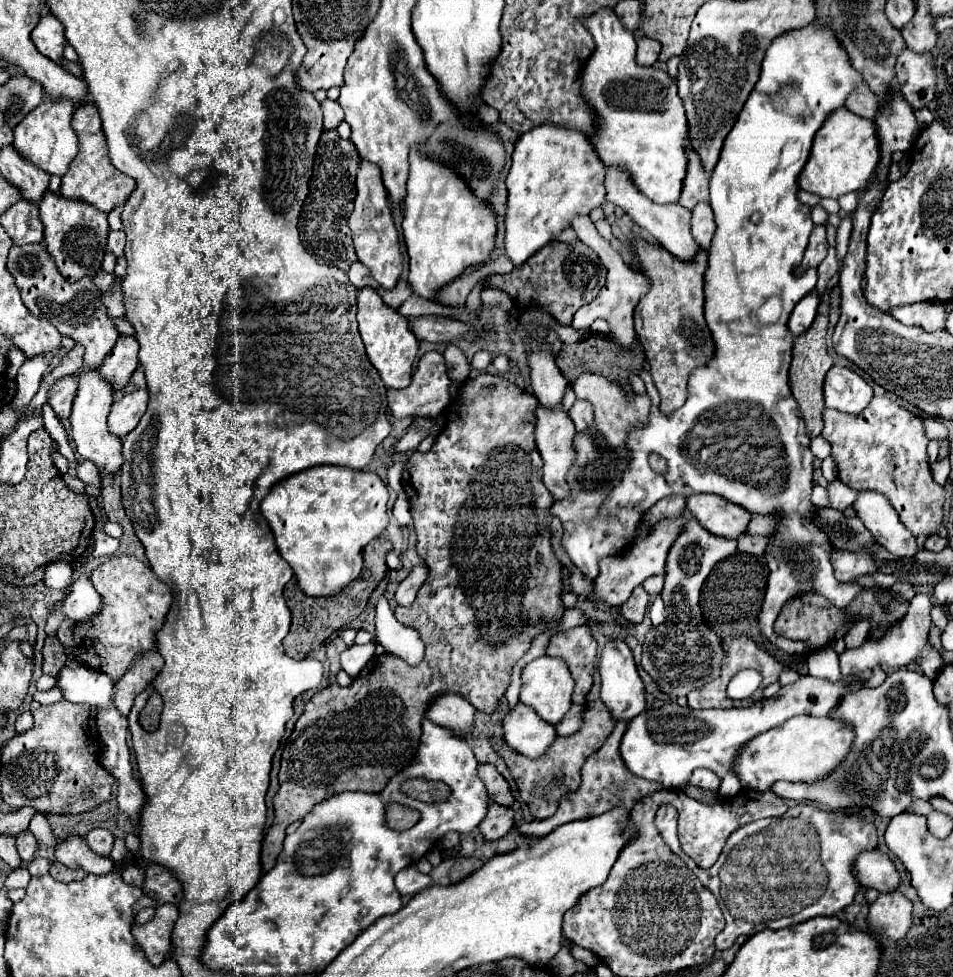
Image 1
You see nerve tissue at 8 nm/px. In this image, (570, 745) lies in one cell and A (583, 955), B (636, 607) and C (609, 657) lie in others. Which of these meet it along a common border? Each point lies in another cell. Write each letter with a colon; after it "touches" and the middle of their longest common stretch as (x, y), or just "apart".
A: apart
B: apart
C: touches (606, 705)

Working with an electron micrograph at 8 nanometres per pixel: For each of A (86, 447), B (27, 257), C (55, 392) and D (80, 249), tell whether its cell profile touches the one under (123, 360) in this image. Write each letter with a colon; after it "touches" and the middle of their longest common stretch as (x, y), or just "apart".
A: touches (106, 381)
B: touches (108, 352)
C: apart
D: apart

